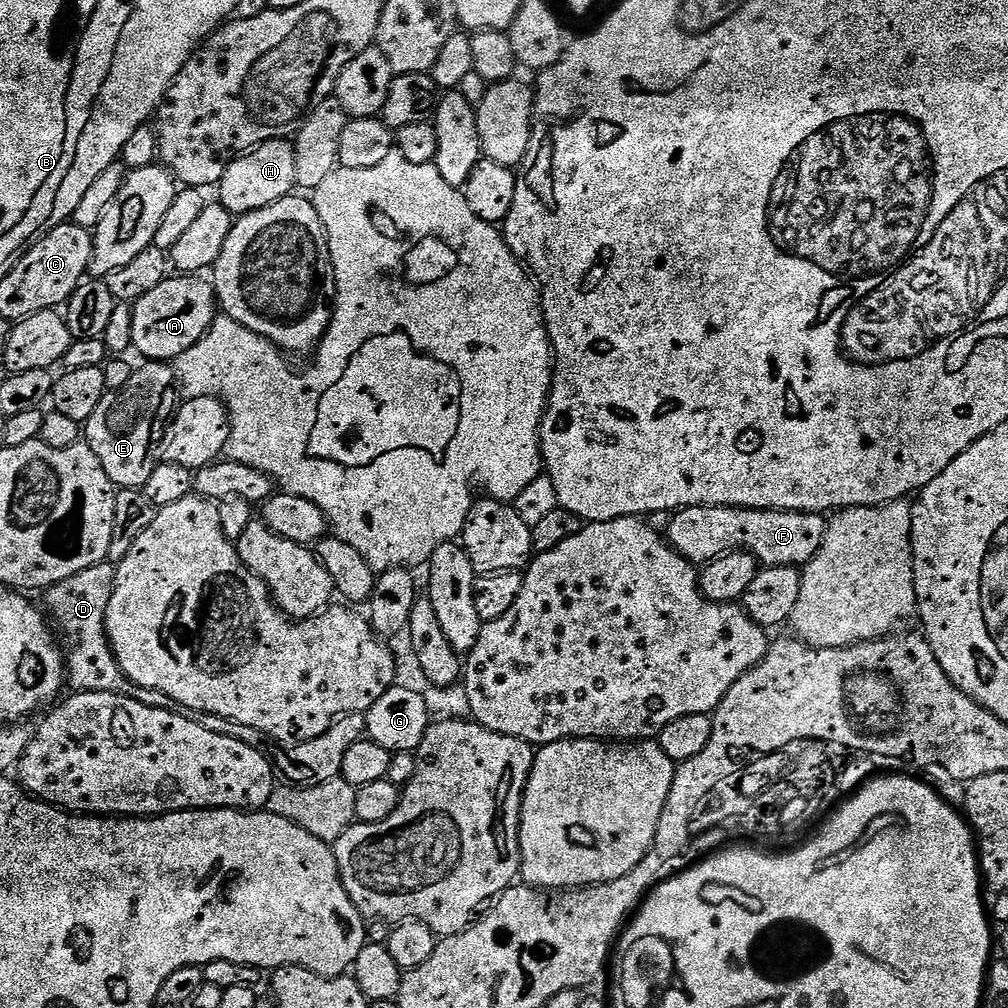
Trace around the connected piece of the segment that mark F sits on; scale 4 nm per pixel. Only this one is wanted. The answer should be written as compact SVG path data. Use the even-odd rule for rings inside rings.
M711 504L681 508L669 520L672 521L668 524L668 532L666 531L668 543L697 566L703 566L722 554L737 550L754 553L761 565L770 568L803 566L811 562L814 554L818 554L828 529L828 520L818 512L776 512L773 508L714 508Z

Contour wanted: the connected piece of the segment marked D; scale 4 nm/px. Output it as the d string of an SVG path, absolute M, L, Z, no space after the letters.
M107 562L95 564L62 582L52 585L43 593L48 603L47 615L51 623L58 629L62 641L62 651L66 657L66 684L72 692L117 692L126 698L134 698L142 702L142 706L154 706L154 710L170 710L170 714L178 714L182 718L190 718L198 722L198 726L212 731L214 734L226 734L238 742L246 742L246 746L263 749L266 737L250 726L236 724L233 720L218 718L218 714L190 710L174 698L162 694L153 688L138 686L126 678L126 674L118 666L116 655L108 641L106 630L106 610L110 606L110 594L114 594L116 581L116 565Z

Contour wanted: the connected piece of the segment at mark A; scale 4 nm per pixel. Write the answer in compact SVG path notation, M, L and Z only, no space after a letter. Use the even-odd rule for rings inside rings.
M172 274L167 280L162 281L150 294L146 294L141 300L135 301L132 309L134 314L134 326L132 327L132 348L144 355L148 362L172 362L175 356L191 353L194 345L208 333L208 327L218 315L218 301L211 283L208 284L196 274Z

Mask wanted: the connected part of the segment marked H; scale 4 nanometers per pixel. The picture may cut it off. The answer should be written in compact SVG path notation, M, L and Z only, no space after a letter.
M287 139L268 140L237 156L224 171L218 191L219 203L223 204L233 214L253 212L259 208L270 206L282 197L289 195L297 187L296 183L296 149Z

